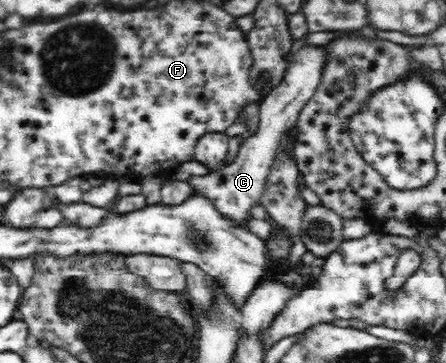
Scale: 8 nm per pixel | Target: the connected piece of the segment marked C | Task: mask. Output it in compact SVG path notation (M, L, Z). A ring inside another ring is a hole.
M303 46L289 61L279 85L271 87L267 95L259 101L257 130L240 145L235 161L217 173L209 173L203 177L191 177L187 180L193 186L195 193L207 197L210 203L213 203L214 209L217 209L222 218L227 218L233 224L247 228L247 221L251 218L251 209L261 203L264 185L283 139L287 137L289 131L294 129L303 105L313 97L313 92L319 87L323 63L325 63L325 58L323 58L323 50L320 46Z

